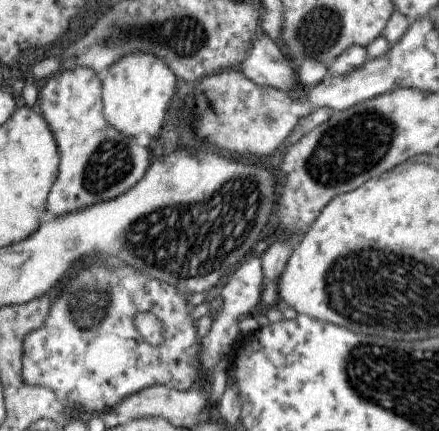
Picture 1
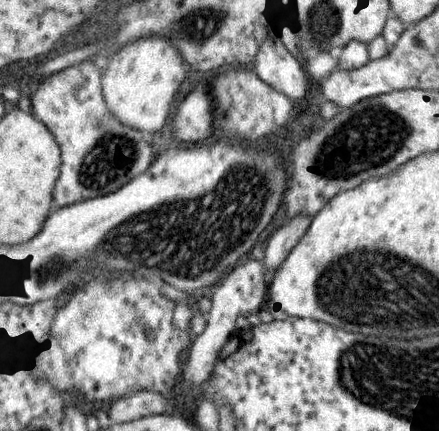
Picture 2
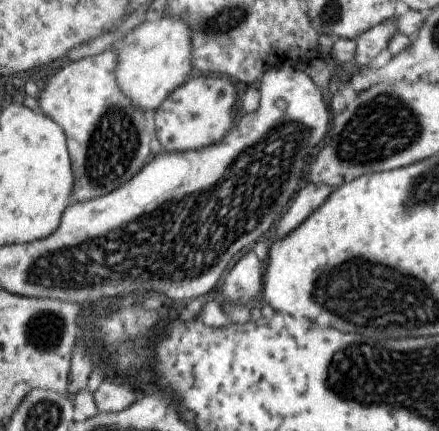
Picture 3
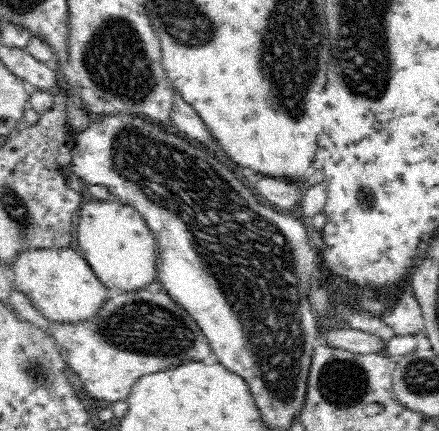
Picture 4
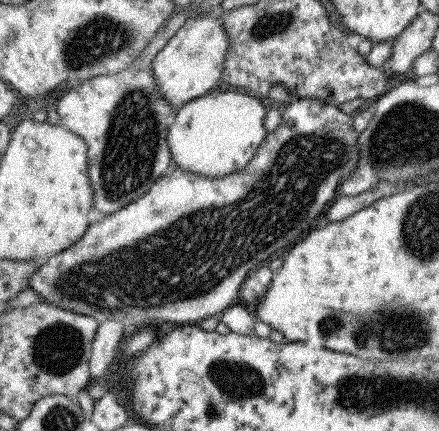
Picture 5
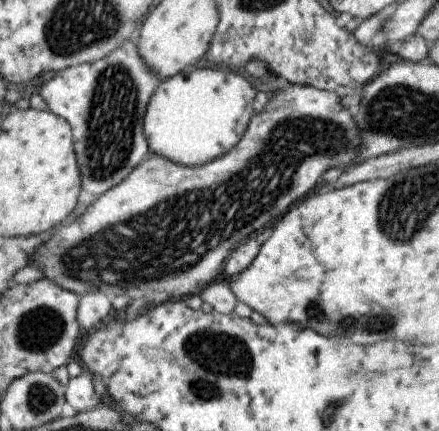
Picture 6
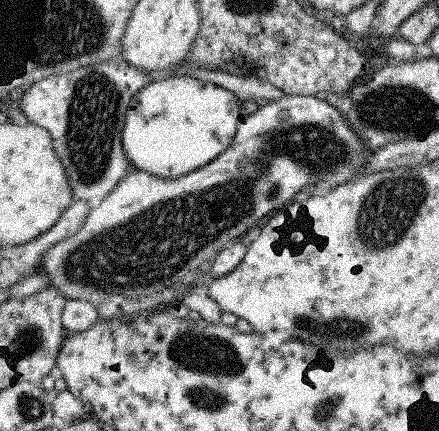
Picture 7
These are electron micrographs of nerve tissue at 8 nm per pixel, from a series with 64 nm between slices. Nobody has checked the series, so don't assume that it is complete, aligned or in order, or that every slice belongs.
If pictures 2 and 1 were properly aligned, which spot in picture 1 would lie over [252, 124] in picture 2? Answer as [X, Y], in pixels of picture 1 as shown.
[252, 126]

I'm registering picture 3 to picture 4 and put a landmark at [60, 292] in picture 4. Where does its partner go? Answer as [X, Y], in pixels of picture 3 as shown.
[154, 52]

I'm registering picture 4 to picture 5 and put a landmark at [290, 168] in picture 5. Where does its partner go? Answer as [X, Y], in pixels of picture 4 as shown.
[143, 168]

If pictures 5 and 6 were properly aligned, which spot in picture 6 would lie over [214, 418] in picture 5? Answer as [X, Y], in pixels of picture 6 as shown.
[200, 397]

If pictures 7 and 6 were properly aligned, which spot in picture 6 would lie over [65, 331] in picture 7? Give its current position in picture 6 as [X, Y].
[76, 319]

